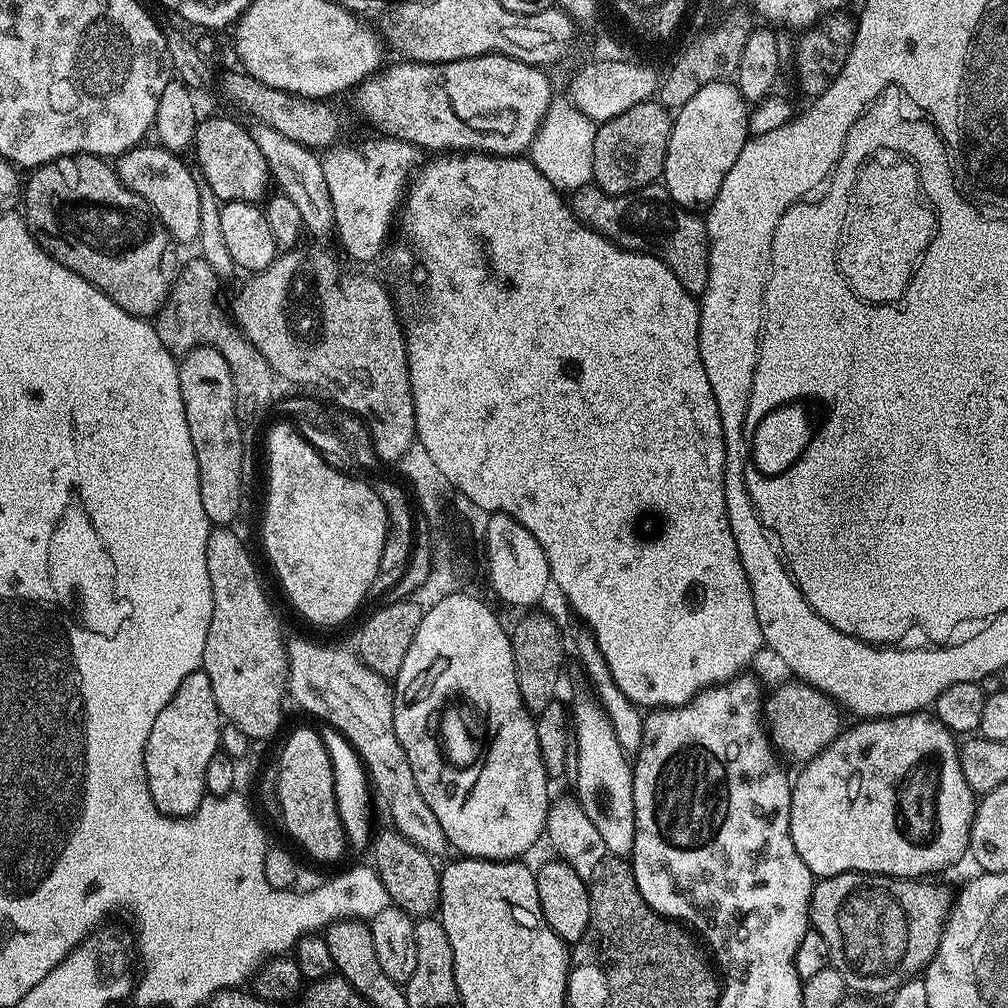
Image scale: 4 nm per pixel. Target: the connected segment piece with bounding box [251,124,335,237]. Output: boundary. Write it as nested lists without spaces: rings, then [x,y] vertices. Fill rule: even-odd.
[[[265,124],[253,127],[251,134],[254,142],[258,142],[258,150],[262,150],[262,158],[266,158],[269,177],[275,187],[277,184],[280,187],[277,189],[286,198],[290,198],[290,202],[294,202],[294,207],[302,213],[305,229],[316,236],[331,237],[335,229],[335,214],[321,157],[313,149],[286,138],[286,134],[278,134],[278,130]]]

